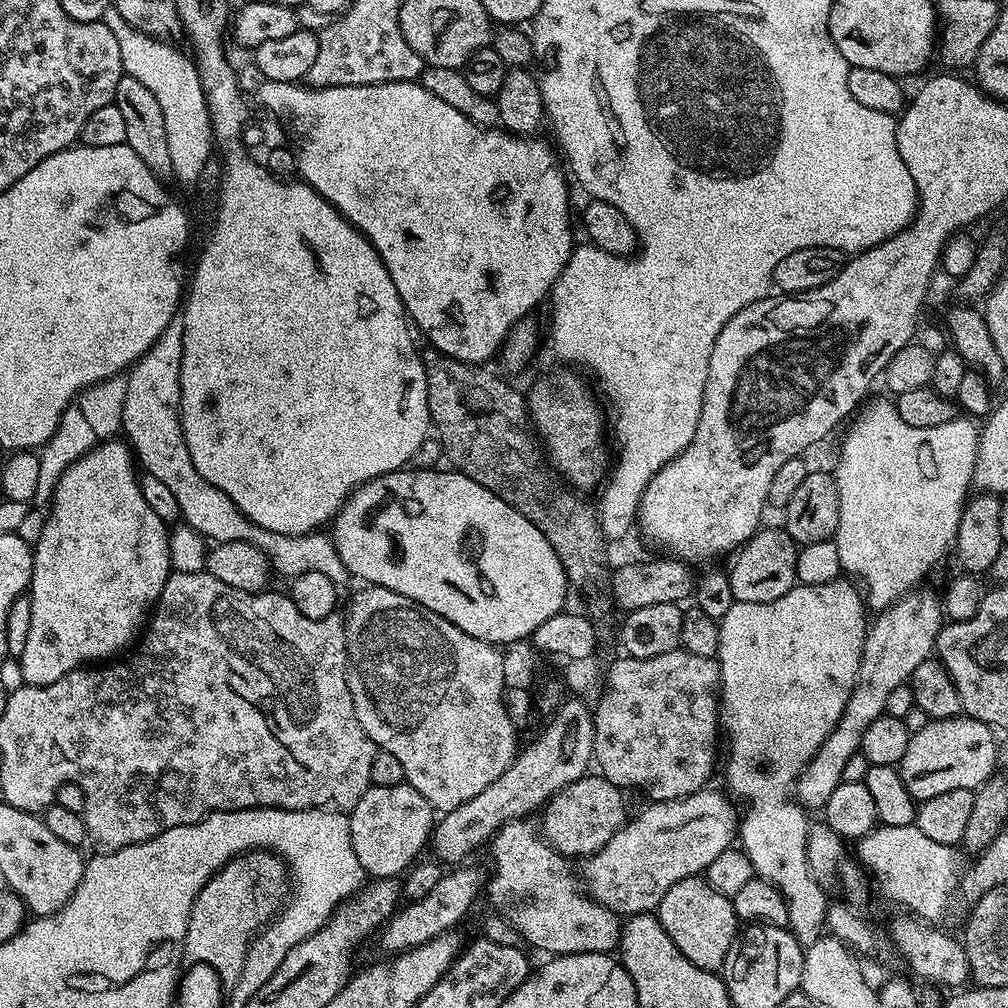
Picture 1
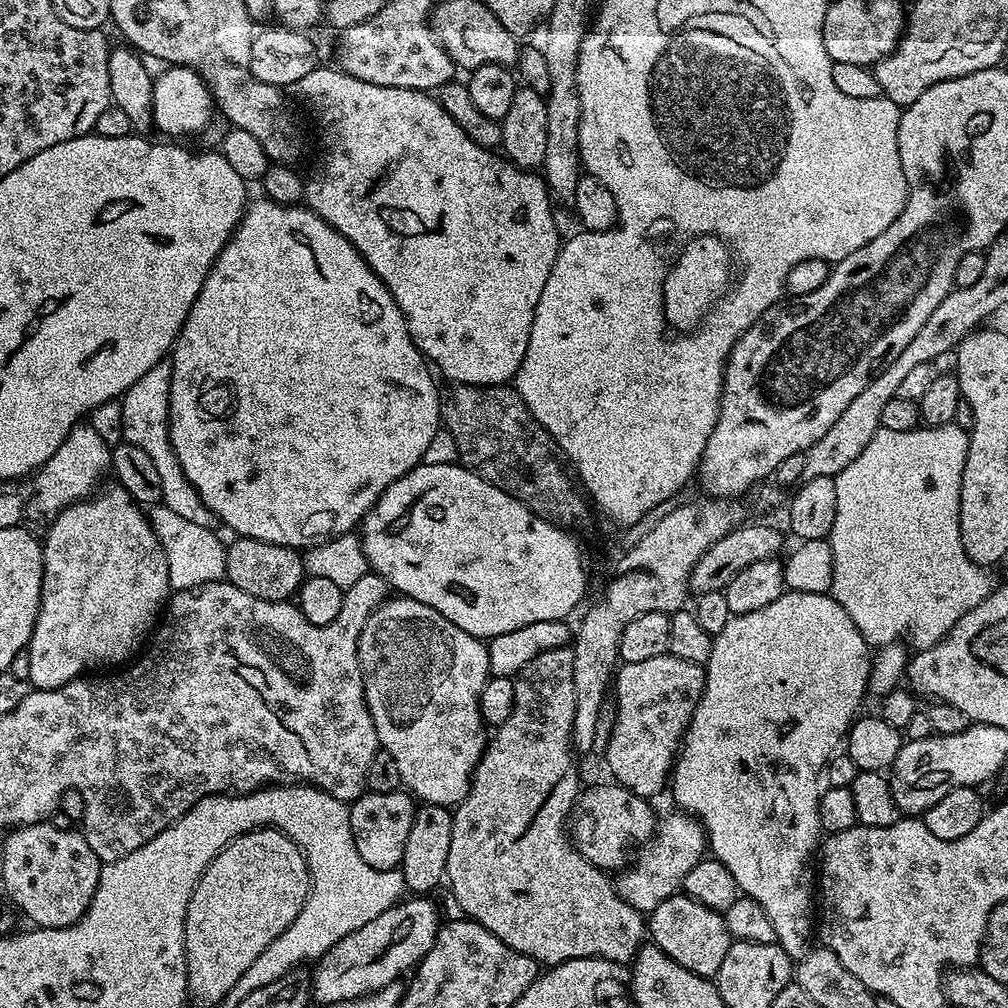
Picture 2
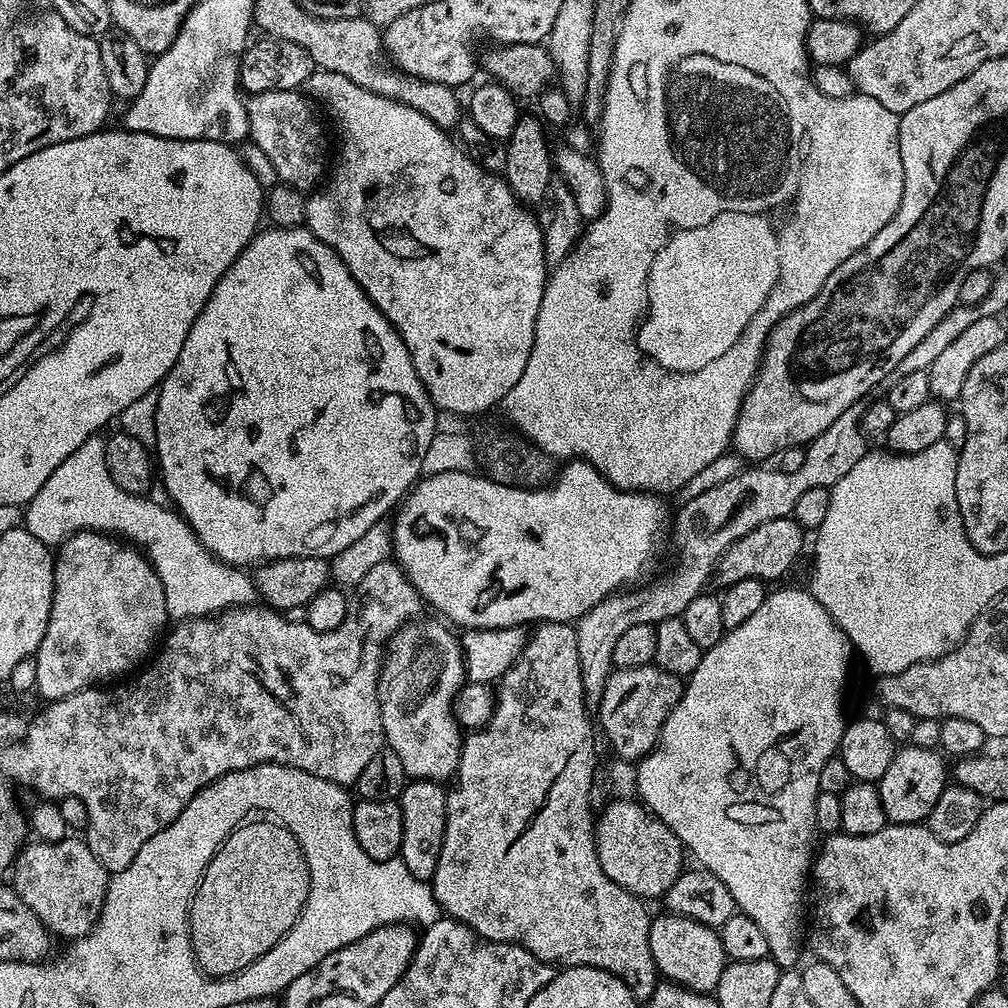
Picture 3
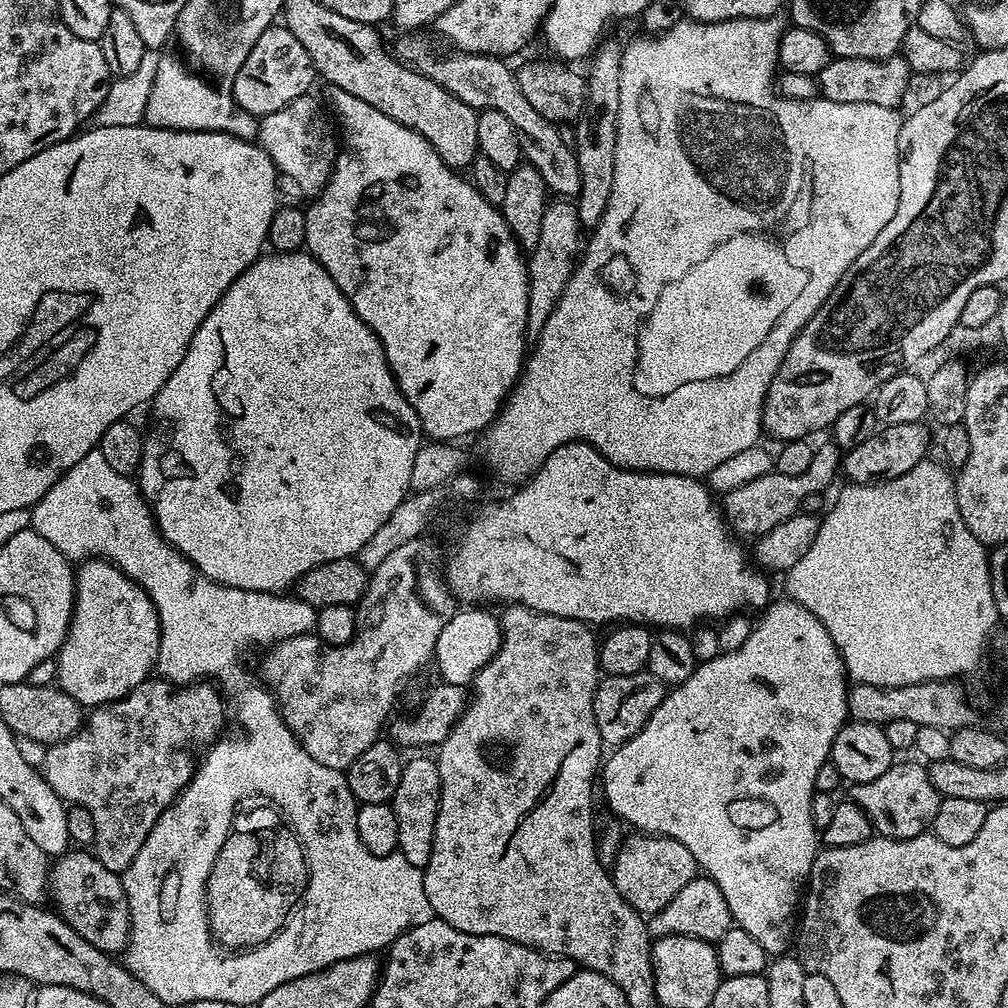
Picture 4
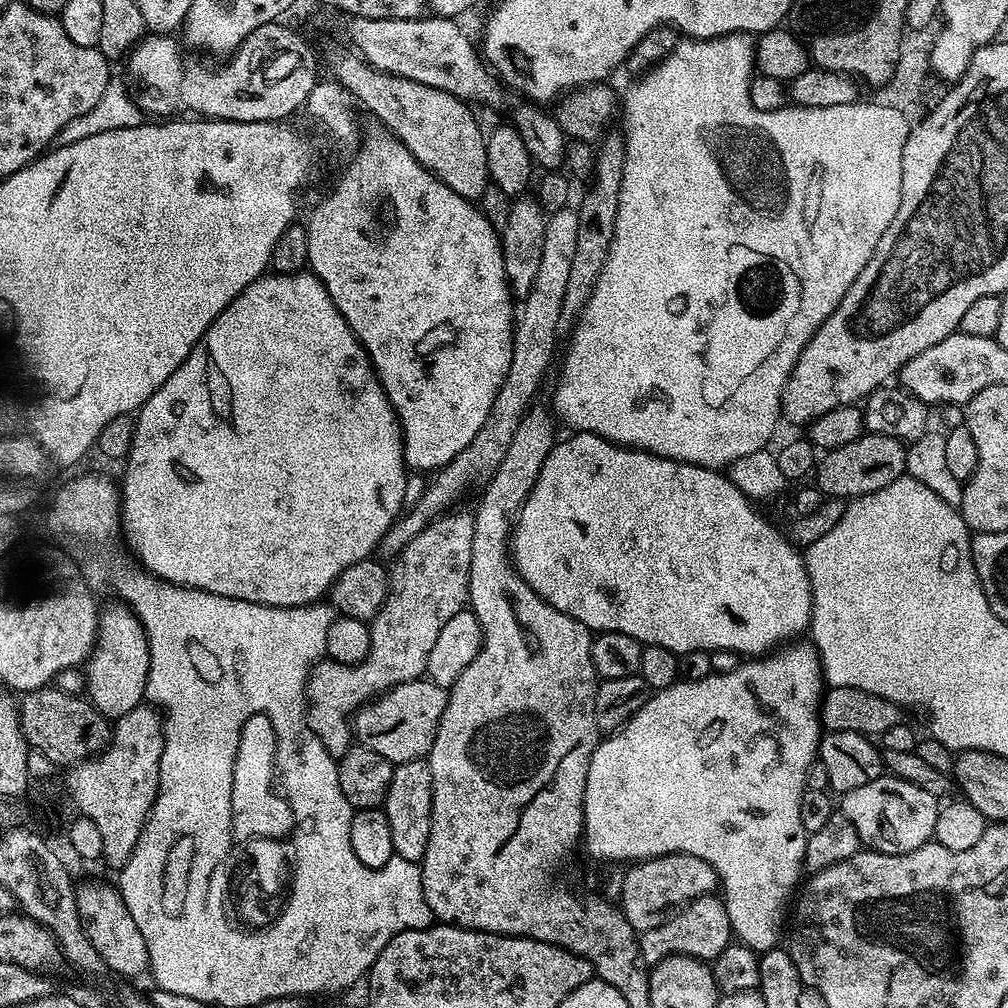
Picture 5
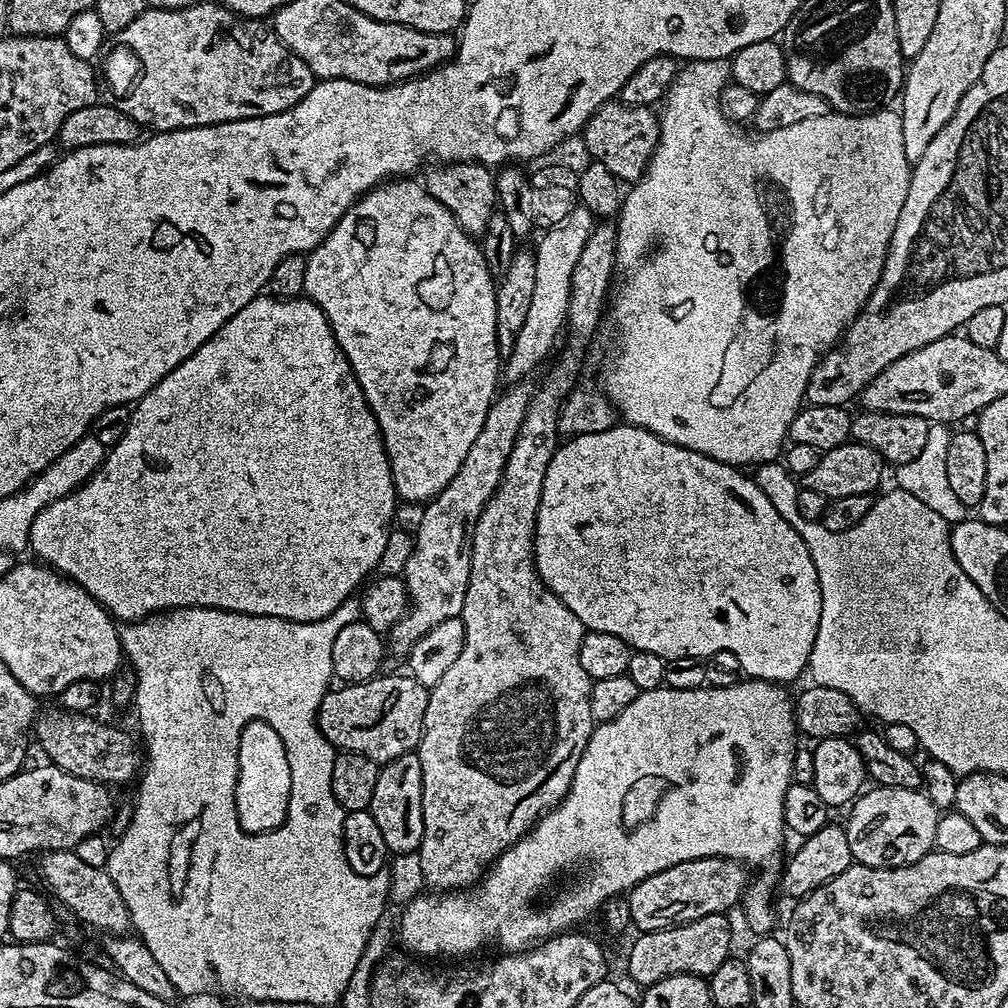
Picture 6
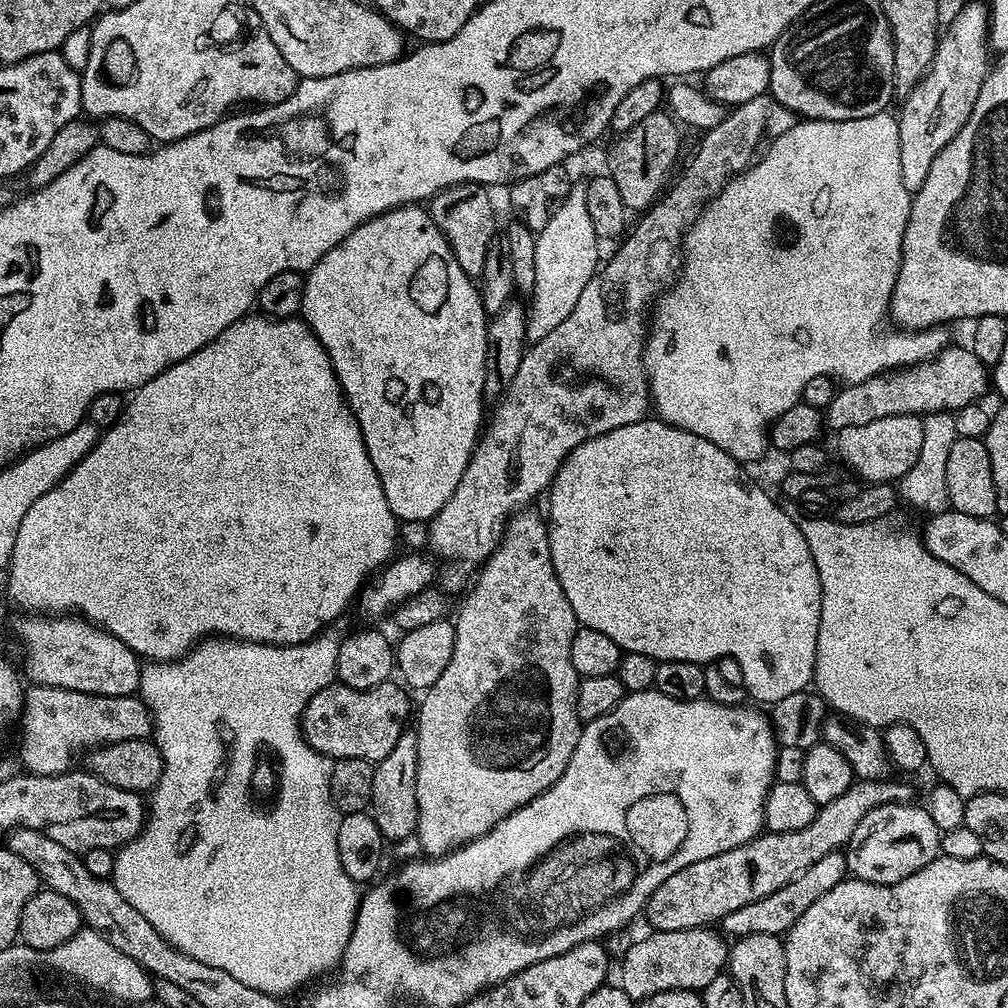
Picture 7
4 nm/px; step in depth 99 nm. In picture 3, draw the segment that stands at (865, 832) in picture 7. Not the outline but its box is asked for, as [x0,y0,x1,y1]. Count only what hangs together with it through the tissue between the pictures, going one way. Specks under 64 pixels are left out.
[878,746,950,824]

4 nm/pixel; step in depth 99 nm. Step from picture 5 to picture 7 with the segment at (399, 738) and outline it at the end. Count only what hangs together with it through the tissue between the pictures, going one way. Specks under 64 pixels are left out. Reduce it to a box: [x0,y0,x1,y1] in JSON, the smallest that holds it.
[300,682,414,762]

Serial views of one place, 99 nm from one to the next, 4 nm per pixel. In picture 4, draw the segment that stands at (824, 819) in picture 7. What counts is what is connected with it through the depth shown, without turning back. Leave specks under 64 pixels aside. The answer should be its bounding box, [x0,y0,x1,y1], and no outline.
[610,834,698,918]

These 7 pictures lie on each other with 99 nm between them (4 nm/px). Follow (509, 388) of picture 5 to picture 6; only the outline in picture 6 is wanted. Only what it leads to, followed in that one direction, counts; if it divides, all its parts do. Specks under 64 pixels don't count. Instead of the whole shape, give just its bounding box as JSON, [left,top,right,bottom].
[502,206,593,382]

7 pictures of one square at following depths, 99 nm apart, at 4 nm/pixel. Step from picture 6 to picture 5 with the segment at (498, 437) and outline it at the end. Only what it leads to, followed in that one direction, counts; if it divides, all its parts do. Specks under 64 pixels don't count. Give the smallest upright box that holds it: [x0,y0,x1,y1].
[308,510,474,758]

